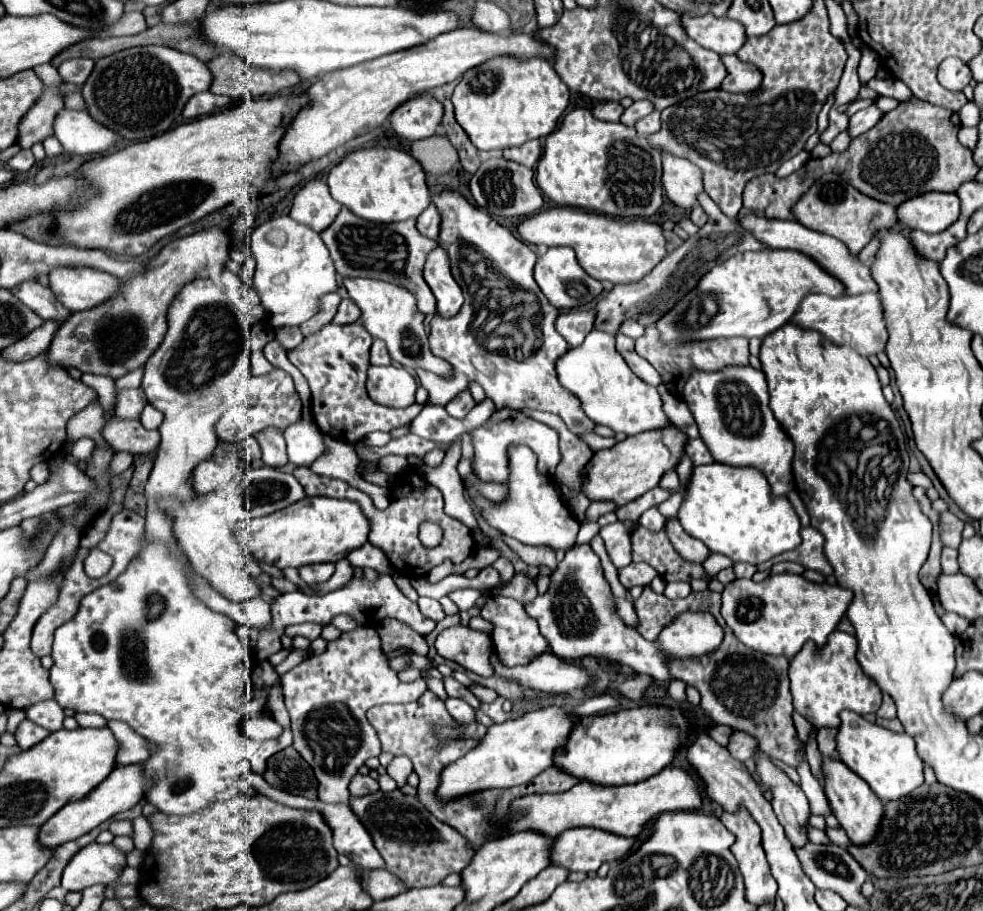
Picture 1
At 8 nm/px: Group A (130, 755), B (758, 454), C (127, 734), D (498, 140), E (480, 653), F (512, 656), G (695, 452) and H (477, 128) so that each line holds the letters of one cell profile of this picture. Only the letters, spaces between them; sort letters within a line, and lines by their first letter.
A C
B
D H
E
F
G

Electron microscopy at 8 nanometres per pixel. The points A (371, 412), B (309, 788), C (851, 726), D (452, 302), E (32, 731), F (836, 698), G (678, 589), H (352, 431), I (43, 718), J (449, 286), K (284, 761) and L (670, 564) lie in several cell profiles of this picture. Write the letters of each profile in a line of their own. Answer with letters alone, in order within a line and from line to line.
A H
B K
C
D J
E
F
G
I
L

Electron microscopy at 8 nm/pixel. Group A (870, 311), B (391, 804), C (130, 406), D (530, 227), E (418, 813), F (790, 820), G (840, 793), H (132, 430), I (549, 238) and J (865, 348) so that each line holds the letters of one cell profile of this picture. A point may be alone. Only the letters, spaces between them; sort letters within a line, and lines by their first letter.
A J
B E
C
D I
F
G
H

